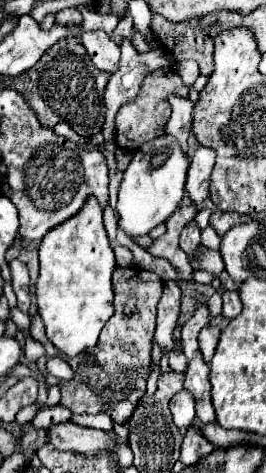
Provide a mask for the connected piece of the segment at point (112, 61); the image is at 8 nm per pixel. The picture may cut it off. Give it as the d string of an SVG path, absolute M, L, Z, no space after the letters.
M103 30L83 32L81 34L81 44L87 48L93 64L99 70L109 72L109 74L113 74L113 72L119 70L121 50L119 50L119 46Z

